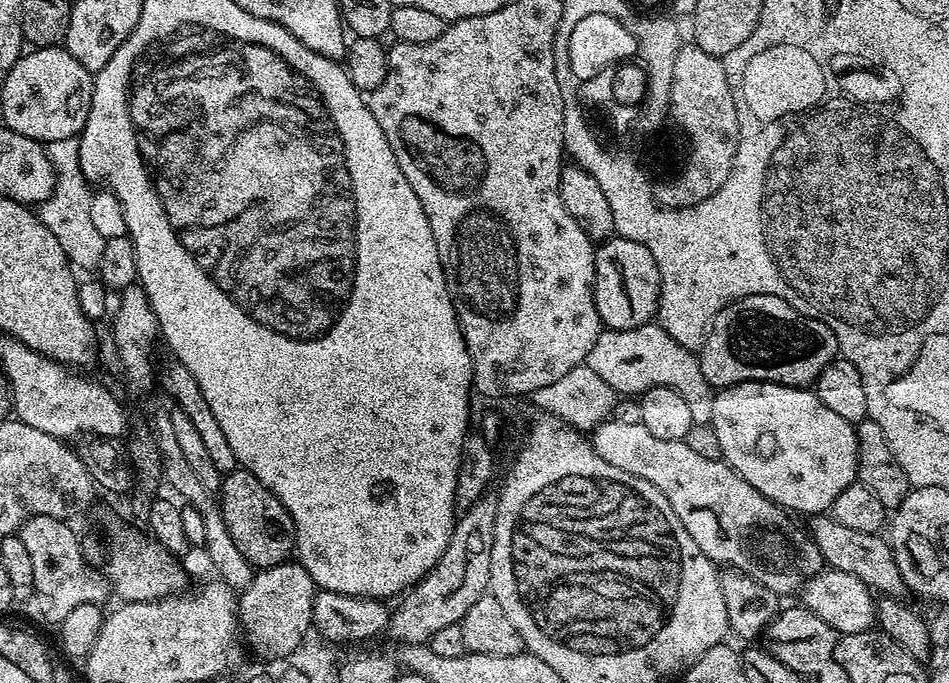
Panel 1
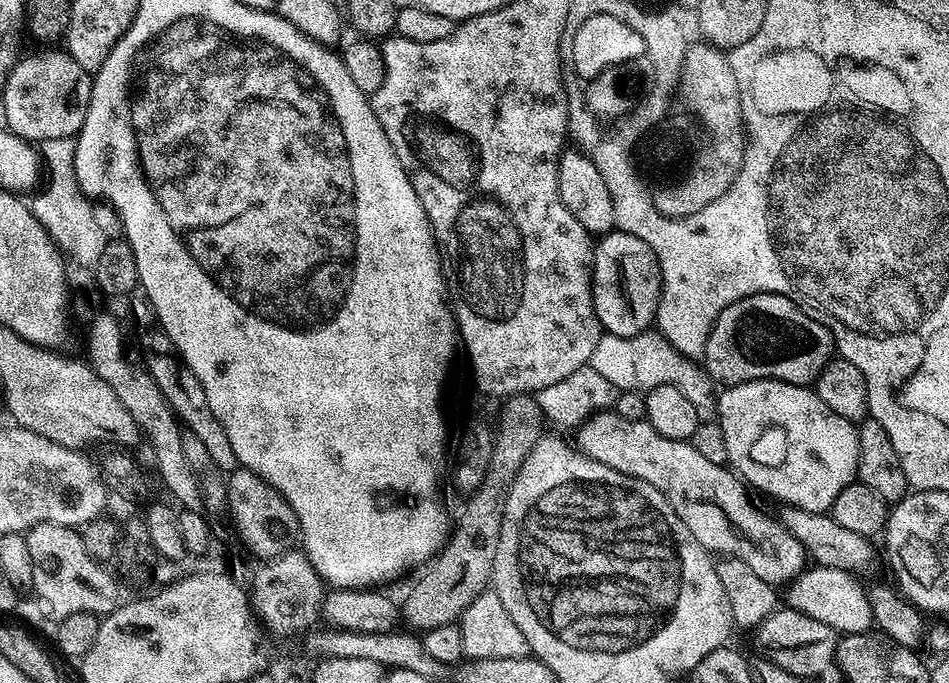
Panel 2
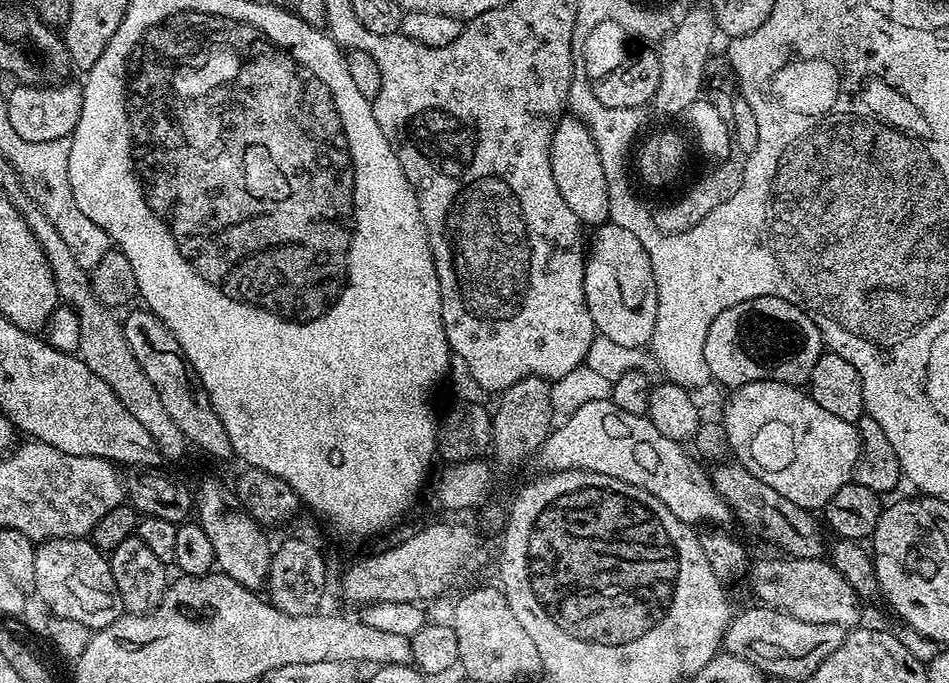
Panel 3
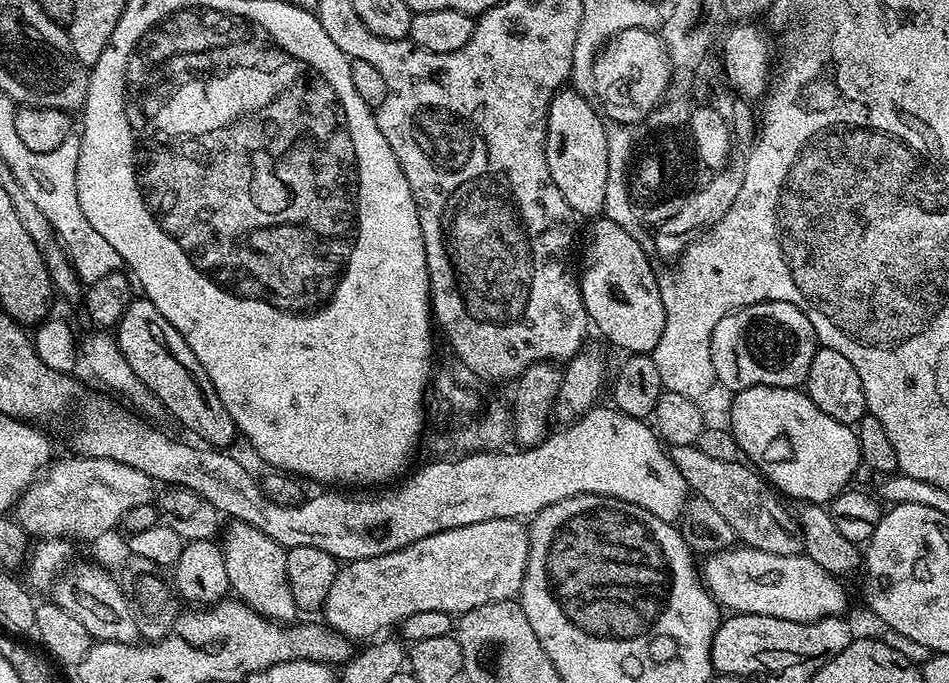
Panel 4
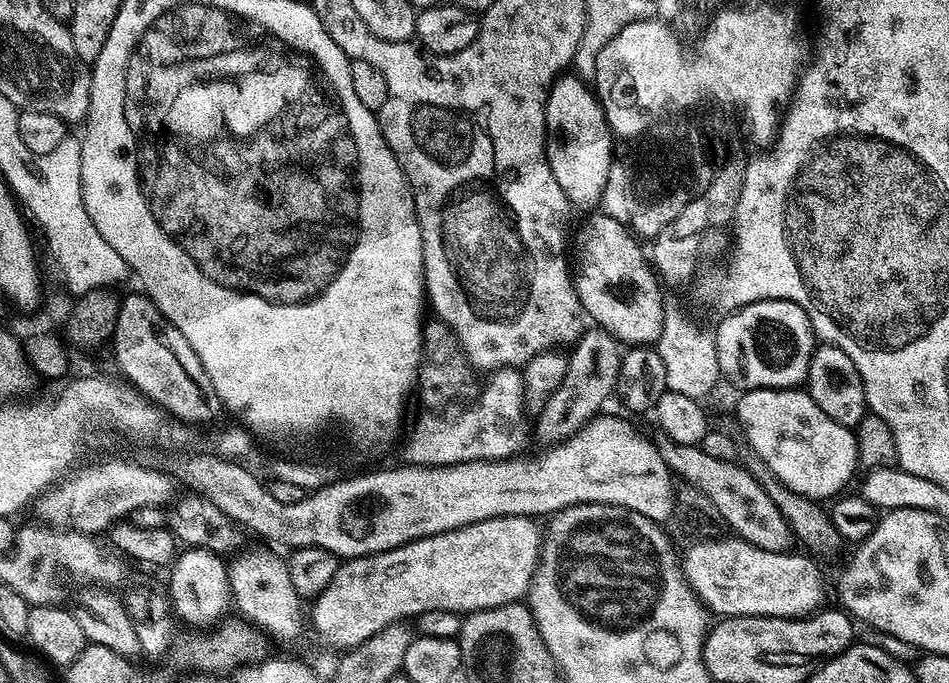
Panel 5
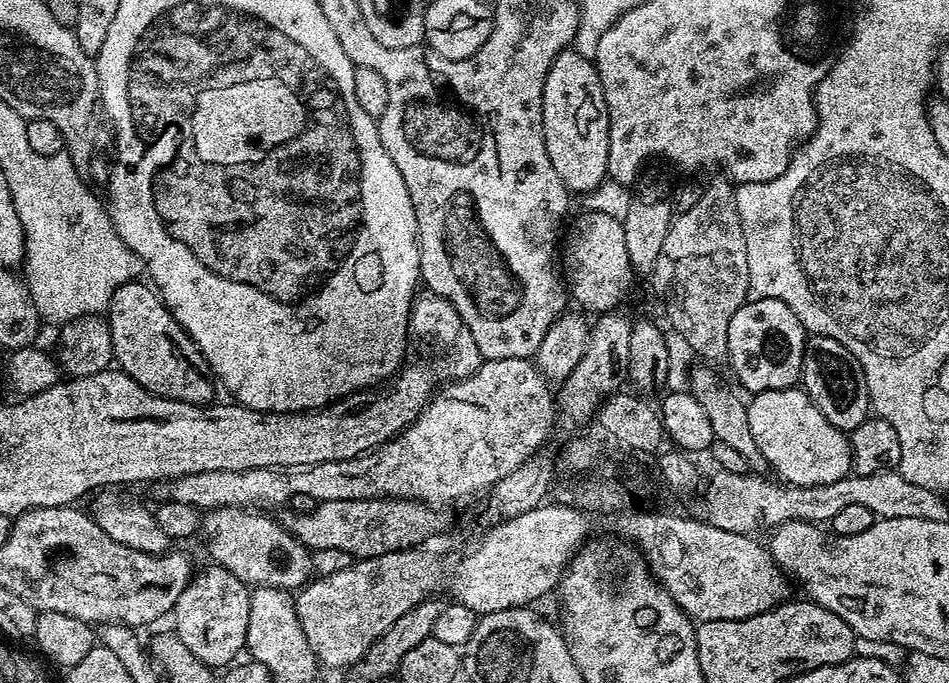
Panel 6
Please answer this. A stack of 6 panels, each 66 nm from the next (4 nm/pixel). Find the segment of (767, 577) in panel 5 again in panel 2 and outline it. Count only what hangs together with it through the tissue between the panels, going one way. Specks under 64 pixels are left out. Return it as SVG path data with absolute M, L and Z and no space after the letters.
M811 567L787 585L787 607L795 608L818 622L826 622L826 626L833 628L837 634L869 631L873 627L870 602L865 587L855 580L857 577L851 572L843 572L837 568Z

